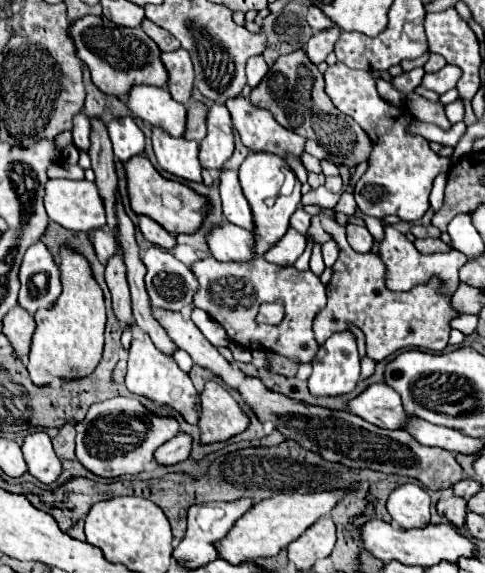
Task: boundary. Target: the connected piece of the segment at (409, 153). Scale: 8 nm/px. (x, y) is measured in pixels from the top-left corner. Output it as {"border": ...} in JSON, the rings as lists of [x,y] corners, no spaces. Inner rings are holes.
{"border":[[[335,63],[325,71],[325,89],[335,107],[353,117],[369,135],[373,151],[369,157],[369,167],[355,185],[355,201],[363,215],[383,219],[387,215],[397,215],[403,221],[417,221],[429,209],[429,193],[433,179],[449,171],[451,161],[447,157],[431,151],[429,141],[421,135],[407,133],[413,123],[409,109],[391,105],[377,93],[376,80],[369,71],[355,71],[343,63]]]}

